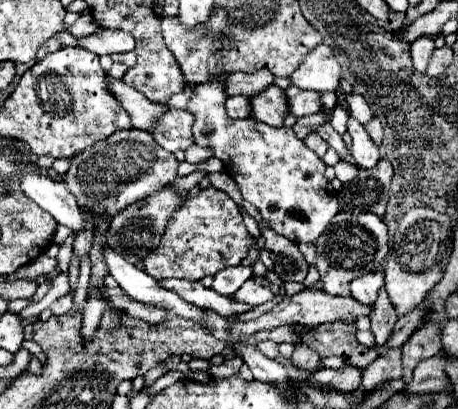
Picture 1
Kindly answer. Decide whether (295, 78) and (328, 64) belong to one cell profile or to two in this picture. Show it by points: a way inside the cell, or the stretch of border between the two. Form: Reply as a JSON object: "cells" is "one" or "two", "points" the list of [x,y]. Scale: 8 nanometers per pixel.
{"cells":"one","points":[[311,76]]}

